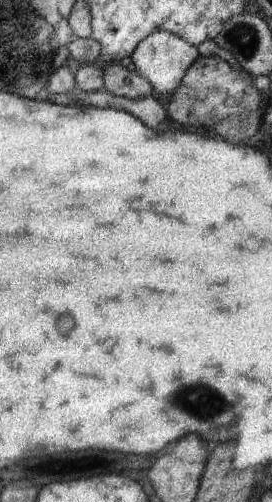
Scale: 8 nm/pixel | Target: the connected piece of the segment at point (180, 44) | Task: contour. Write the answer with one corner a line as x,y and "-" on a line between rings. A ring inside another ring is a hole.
165,30
151,33
145,37
130,55
132,68
151,83
156,96
162,100
165,100
167,95
171,95
177,89
185,72
199,56
196,46
192,46
188,41

